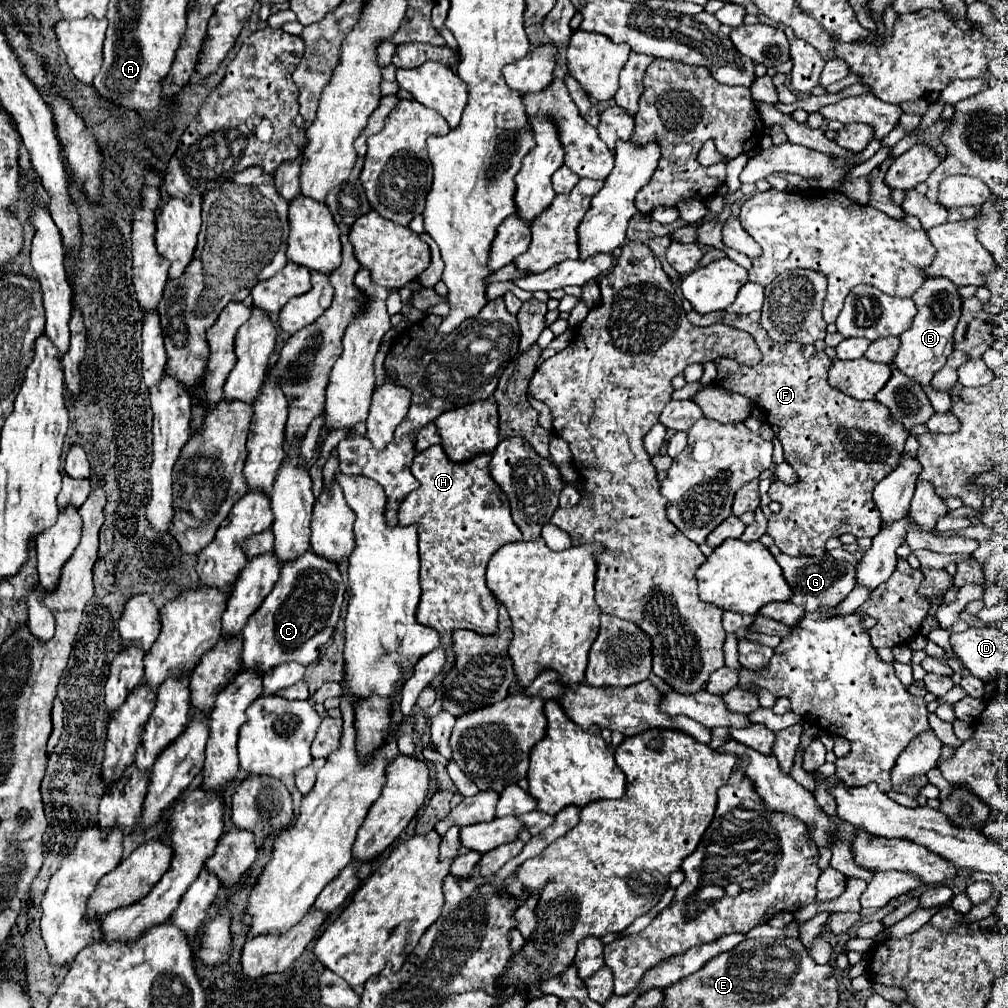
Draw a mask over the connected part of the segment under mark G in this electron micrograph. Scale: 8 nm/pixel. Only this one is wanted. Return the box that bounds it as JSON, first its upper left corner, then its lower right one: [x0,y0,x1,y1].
[777,554,857,612]

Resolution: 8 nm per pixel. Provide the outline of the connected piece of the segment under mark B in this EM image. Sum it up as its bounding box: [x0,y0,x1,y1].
[895,278,963,413]

